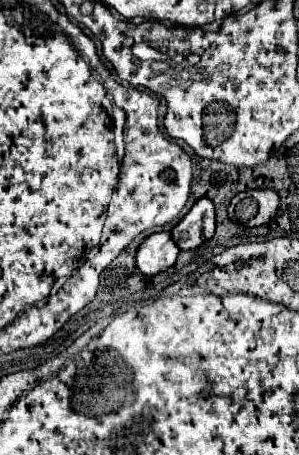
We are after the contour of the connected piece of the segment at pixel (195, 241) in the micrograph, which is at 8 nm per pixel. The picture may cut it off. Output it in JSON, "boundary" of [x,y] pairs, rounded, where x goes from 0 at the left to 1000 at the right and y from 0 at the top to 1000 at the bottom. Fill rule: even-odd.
{"boundary":[[[669,437],[629,473],[569,508],[582,534],[609,552],[649,552],[716,516],[716,451],[702,437]]]}

